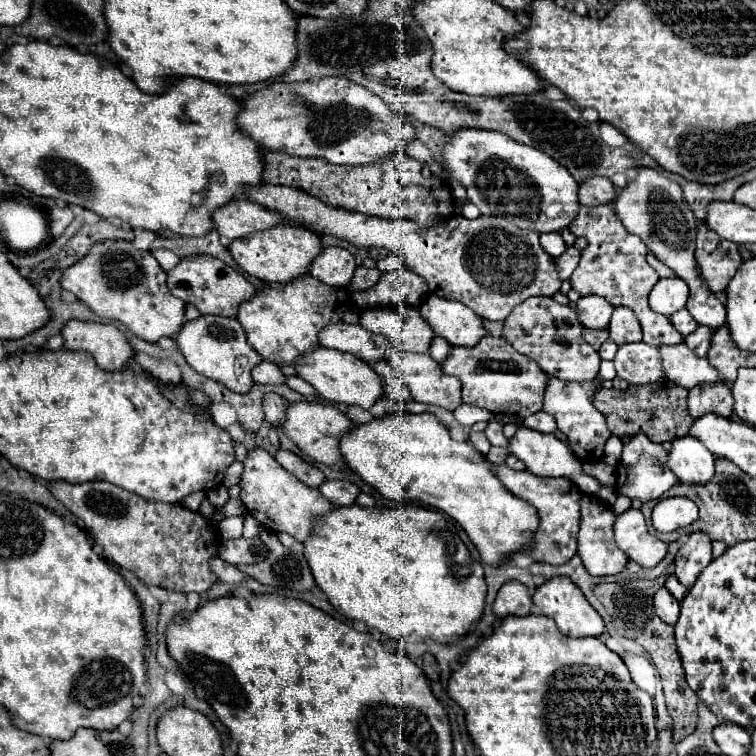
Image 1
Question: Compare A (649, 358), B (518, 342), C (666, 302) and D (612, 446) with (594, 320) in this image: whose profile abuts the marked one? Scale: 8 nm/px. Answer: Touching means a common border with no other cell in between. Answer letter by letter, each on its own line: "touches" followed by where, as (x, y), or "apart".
A: apart
B: touches (578, 318)
C: apart
D: apart

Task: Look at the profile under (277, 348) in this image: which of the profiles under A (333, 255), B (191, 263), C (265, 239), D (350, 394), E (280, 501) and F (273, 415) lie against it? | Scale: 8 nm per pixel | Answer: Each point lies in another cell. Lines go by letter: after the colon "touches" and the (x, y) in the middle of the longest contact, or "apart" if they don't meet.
A: touches (325, 283)
B: touches (243, 301)
C: touches (286, 282)
D: touches (303, 352)
E: apart
F: apart

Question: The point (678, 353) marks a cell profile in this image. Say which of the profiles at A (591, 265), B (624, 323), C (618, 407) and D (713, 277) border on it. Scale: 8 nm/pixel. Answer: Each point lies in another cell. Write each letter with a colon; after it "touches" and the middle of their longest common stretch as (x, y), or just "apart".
A: touches (671, 344)
B: apart
C: touches (676, 383)
D: apart

